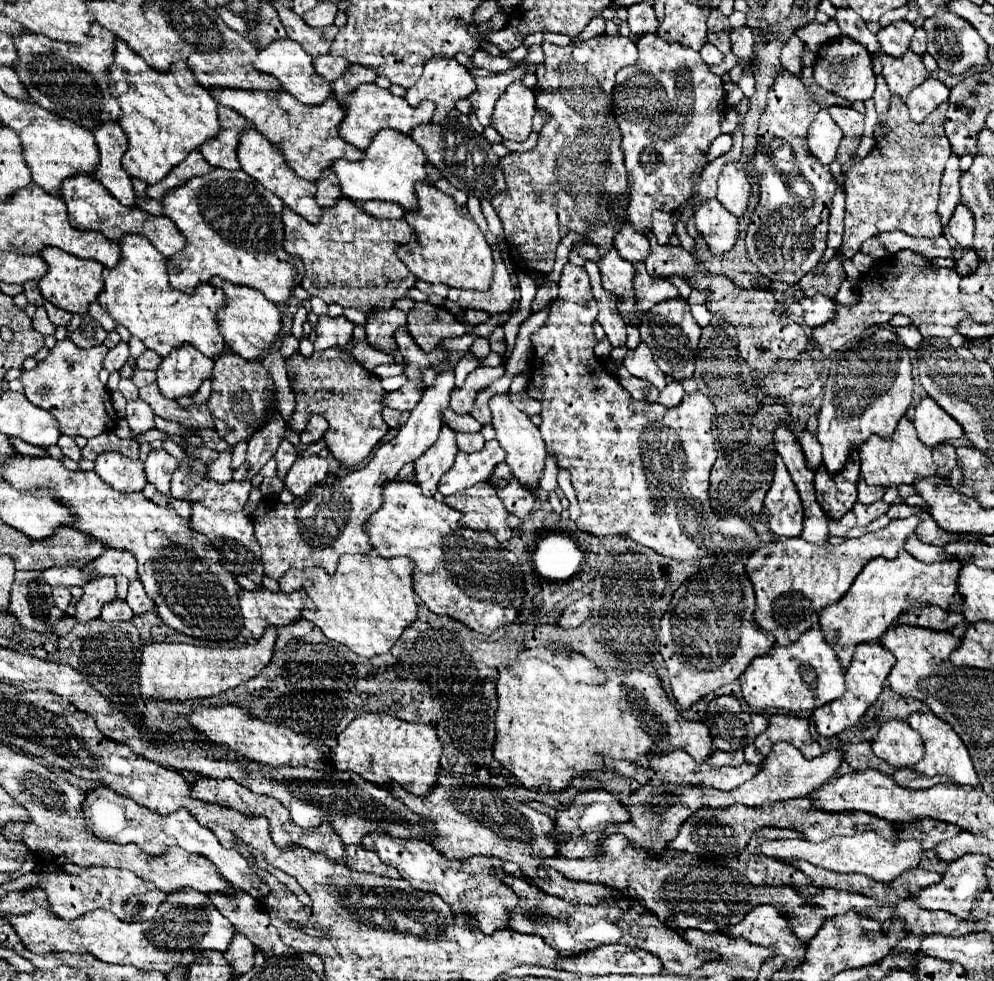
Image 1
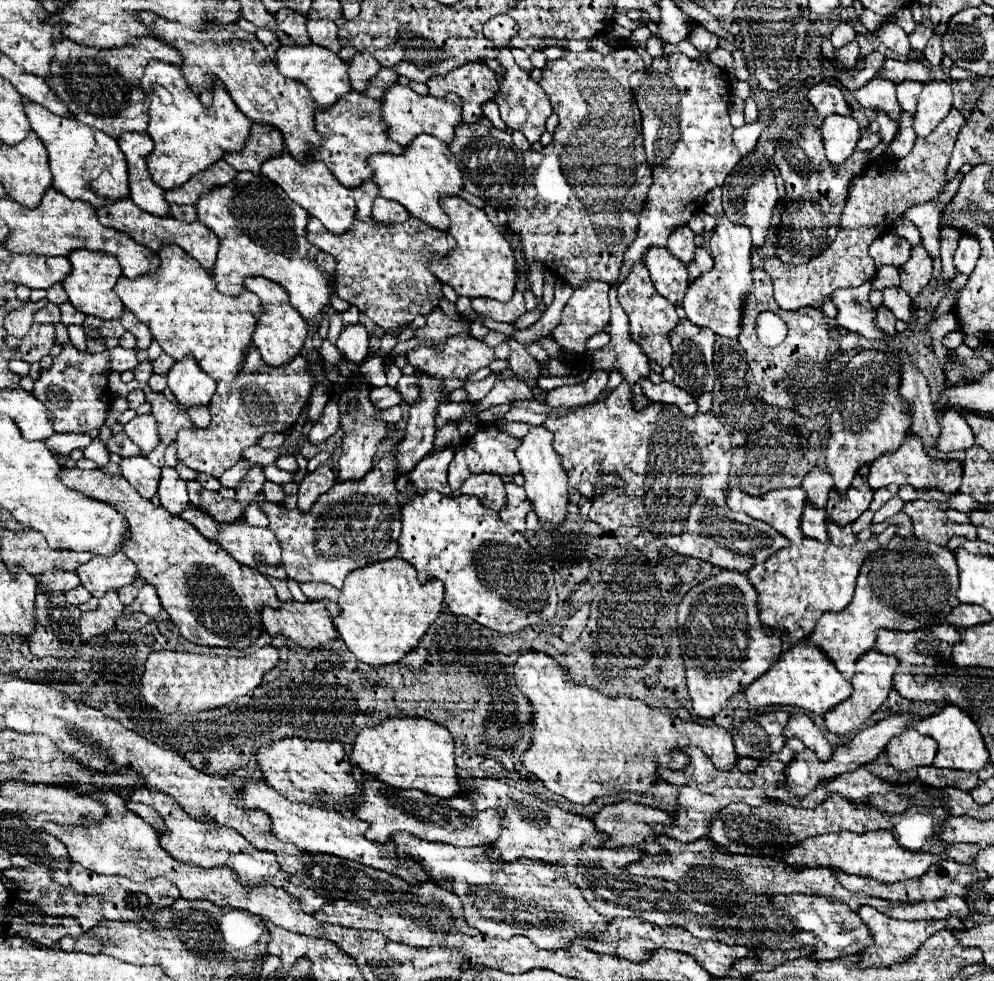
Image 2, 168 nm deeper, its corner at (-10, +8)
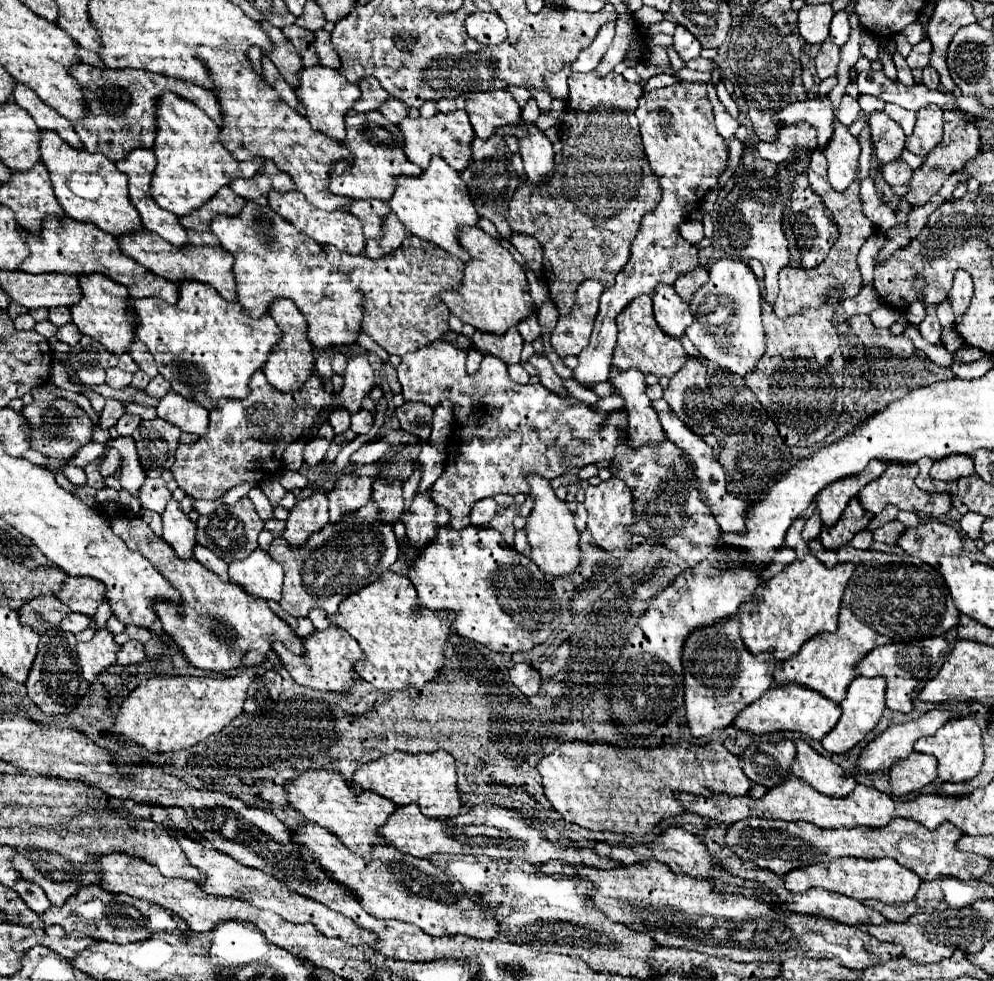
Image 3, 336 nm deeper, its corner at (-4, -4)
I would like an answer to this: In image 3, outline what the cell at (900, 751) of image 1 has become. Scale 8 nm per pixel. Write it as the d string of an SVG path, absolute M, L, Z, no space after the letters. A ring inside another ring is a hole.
M911 753L891 769L891 791L893 795L909 795L937 779L937 759L921 753Z

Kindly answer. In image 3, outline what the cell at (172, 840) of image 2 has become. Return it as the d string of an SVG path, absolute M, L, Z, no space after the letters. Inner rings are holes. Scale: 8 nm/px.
M171 831L171 835L177 837L177 841L181 843L189 863L205 873L205 881L199 883L199 887L205 893L219 895L219 897L243 899L243 901L251 903L253 907L271 909L271 911L279 913L289 923L313 923L325 937L339 937L341 941L345 941L349 945L361 945L361 943L375 945L377 943L377 935L373 935L371 931L359 929L349 917L345 917L341 913L335 913L335 911L331 911L329 907L325 907L317 901L309 901L309 897L301 897L299 893L293 893L291 889L285 889L285 883L277 881L275 877L269 877L269 873L245 867L245 865L237 863L235 859L231 859L229 855L219 853L215 849L209 849L205 843L197 843L197 841L185 837L181 831Z

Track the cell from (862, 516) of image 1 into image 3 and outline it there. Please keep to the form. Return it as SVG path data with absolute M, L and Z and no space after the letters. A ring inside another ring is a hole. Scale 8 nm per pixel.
M891 521L875 531L875 541L885 545L897 545L897 539L901 537L901 533L905 533L905 525L899 521Z

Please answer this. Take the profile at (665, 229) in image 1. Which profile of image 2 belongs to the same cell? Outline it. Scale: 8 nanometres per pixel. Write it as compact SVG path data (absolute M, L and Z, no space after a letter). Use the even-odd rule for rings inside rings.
M683 225L683 229L675 229L667 241L667 249L681 261L681 263L691 263L695 255L695 243L693 243L695 233L689 229L689 225Z

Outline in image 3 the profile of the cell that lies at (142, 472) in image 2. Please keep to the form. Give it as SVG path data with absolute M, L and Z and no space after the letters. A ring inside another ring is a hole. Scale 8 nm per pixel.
M161 477L145 479L145 483L141 487L141 495L139 495L139 503L143 509L149 509L149 511L155 511L161 515L165 511L165 505L169 503L169 499L171 499L171 491L165 487L165 481Z

